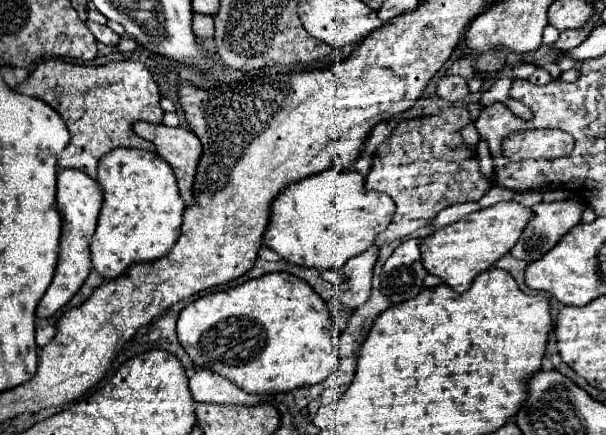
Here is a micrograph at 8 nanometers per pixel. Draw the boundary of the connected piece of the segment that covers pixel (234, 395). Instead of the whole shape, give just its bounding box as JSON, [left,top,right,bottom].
[189,368,277,404]

